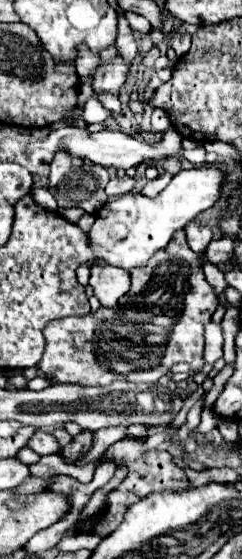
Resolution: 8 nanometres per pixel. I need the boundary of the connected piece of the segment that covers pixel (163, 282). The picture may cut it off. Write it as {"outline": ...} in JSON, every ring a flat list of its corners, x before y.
{"outline":[[179,230,173,234,171,242,163,248,163,250,157,250,155,256,147,262,145,268,135,268,131,270,131,290,119,300,117,308,115,310,107,310,107,308,99,308,95,314,87,314,87,316,81,316,81,318,75,318,75,316,69,316,69,318,61,318,61,320,53,320,47,324,47,328,43,330,45,334,45,340,47,340,47,346,45,346,45,354,41,358,41,362,37,364,37,368,45,374,51,374,57,382,61,384,79,384,79,386,109,386,111,382,115,380,129,380,129,382,145,382,145,384,157,384,157,380,167,374,171,370,173,364,177,362,187,362,191,366,193,372,199,372,203,368,203,346,205,346,205,340,203,340,203,328,205,324,211,322,211,316,215,312,215,308,219,306,219,300,217,300,217,294,213,290,213,286,205,280,203,276,203,256,201,254,195,254,189,246,187,246,187,240,185,240,185,232]]}

